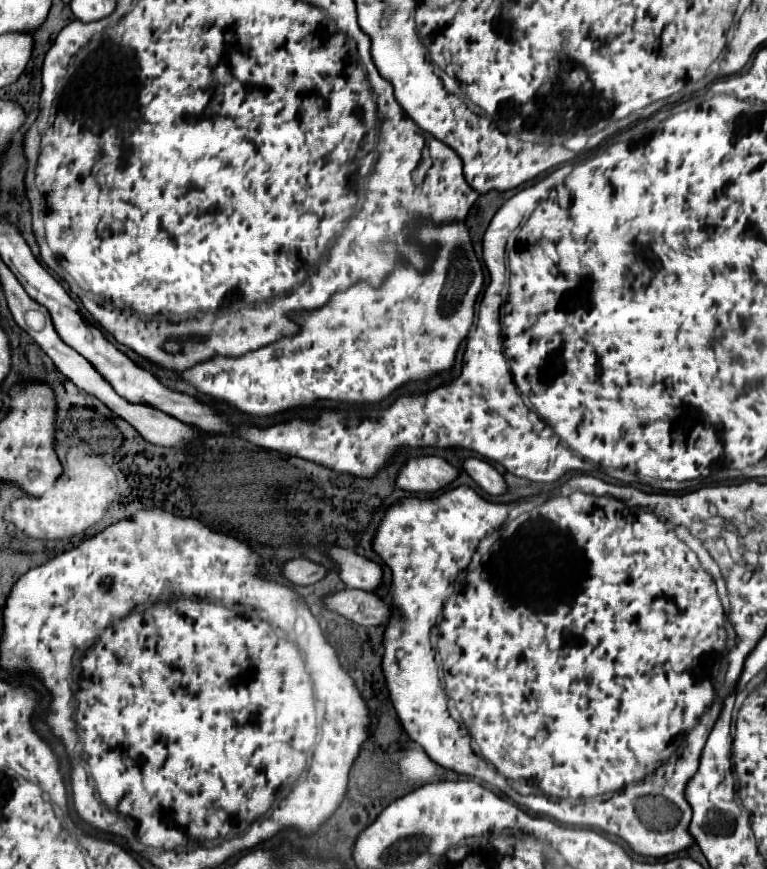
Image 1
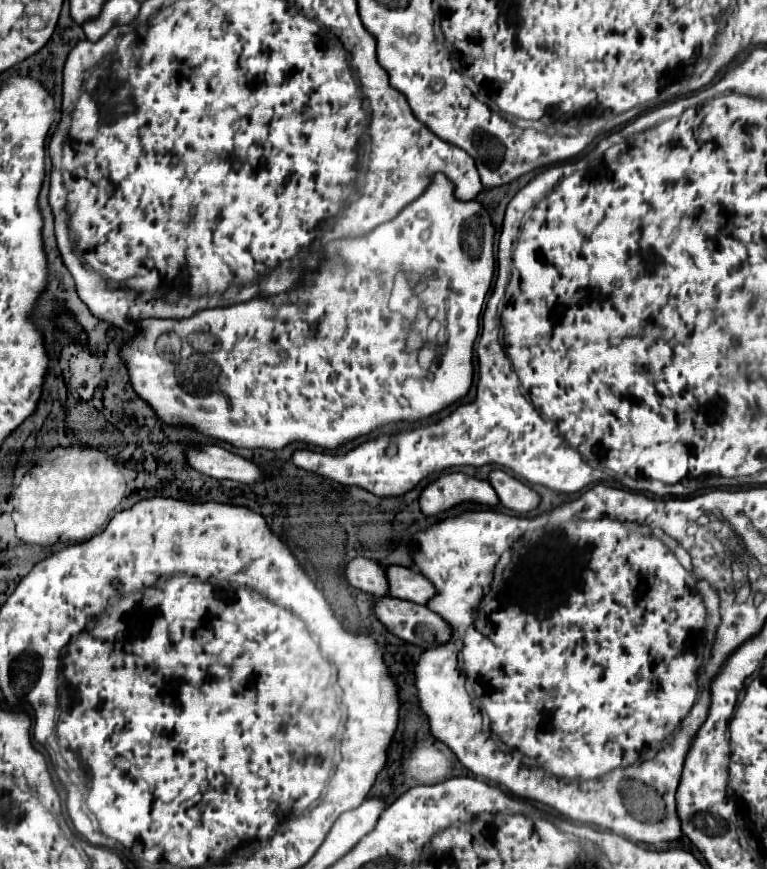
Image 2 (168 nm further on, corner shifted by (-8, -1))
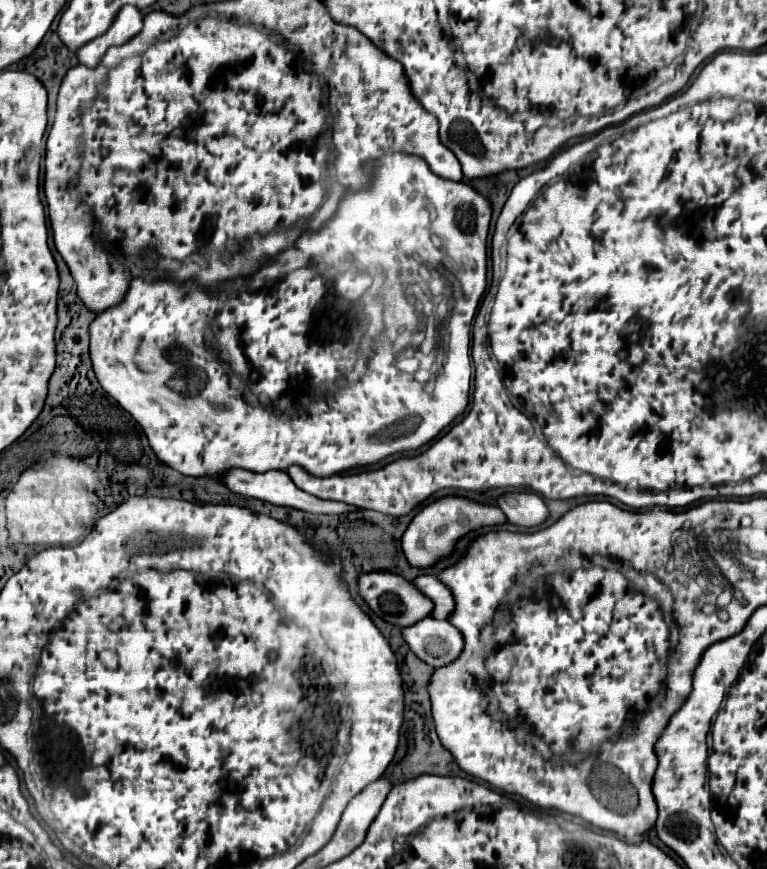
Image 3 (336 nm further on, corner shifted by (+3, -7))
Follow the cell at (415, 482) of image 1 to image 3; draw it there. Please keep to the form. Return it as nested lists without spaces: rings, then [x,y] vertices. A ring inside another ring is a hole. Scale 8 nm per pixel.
[[[444,496],[436,502],[432,502],[430,506],[422,508],[414,516],[408,530],[404,532],[402,550],[404,550],[408,562],[414,568],[432,568],[440,560],[448,558],[454,552],[456,542],[460,538],[464,538],[466,534],[470,534],[472,530],[478,530],[478,528],[484,528],[484,526],[498,526],[498,524],[504,524],[504,522],[506,522],[506,516],[496,506],[476,504],[476,502],[460,498],[460,496]]]

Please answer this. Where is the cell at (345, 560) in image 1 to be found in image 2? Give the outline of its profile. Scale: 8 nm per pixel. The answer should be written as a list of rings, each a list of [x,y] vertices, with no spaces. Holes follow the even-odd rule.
[[[385,566],[385,576],[389,582],[389,596],[411,600],[415,604],[427,604],[435,588],[419,572],[403,566]]]

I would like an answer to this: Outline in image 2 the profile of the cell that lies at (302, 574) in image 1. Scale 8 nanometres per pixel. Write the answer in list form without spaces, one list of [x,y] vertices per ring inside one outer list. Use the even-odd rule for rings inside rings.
[[[353,558],[351,562],[347,562],[343,574],[351,586],[369,592],[375,598],[387,596],[387,580],[379,562],[367,558]]]

